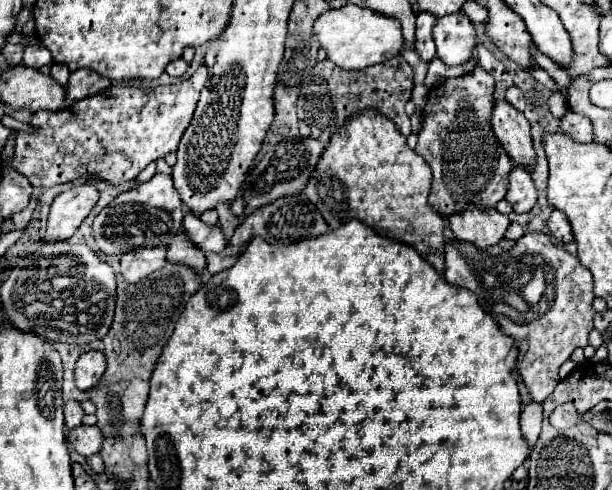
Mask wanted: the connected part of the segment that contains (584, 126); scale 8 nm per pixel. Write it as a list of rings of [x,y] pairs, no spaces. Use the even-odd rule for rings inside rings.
[[[567,111],[561,117],[559,123],[559,131],[569,135],[573,141],[577,143],[591,143],[593,141],[593,127],[591,121],[587,121],[587,117],[581,117],[579,113],[571,113]]]

